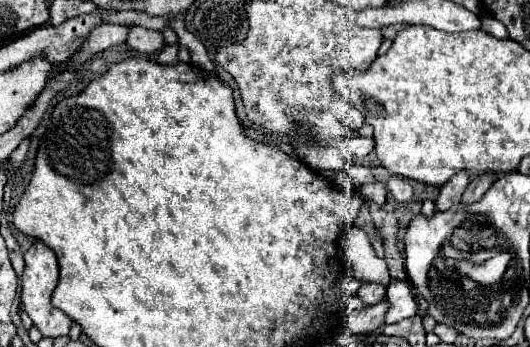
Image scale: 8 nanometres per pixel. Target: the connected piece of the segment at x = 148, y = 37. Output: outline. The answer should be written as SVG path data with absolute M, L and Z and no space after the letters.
M132 26L128 30L126 44L140 54L154 54L156 50L160 50L164 46L164 38L156 30L148 30L148 28L142 28L142 26Z

